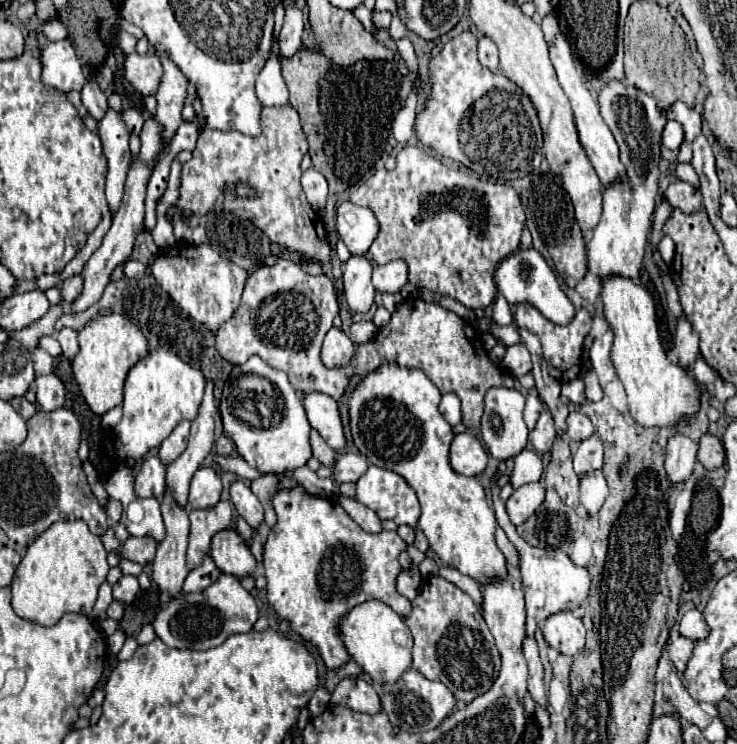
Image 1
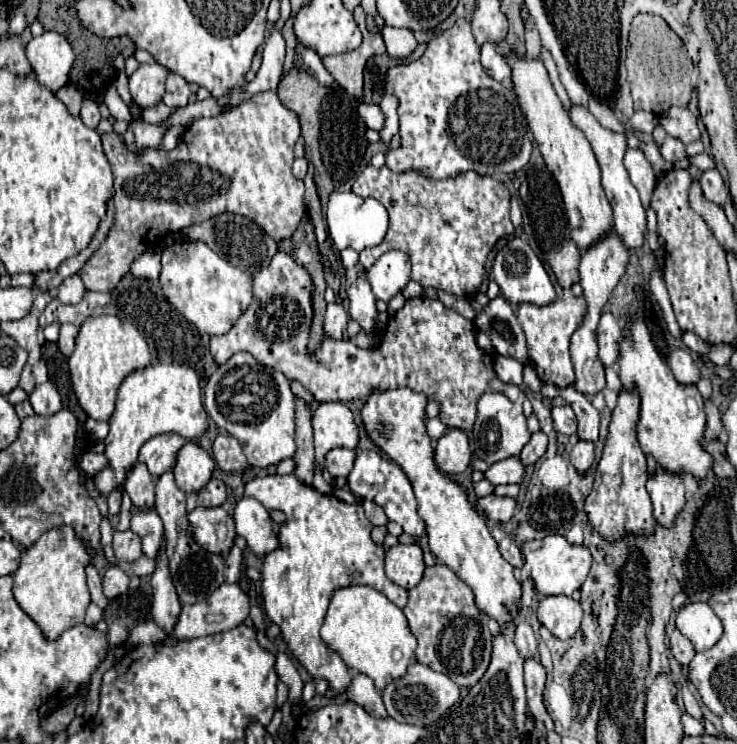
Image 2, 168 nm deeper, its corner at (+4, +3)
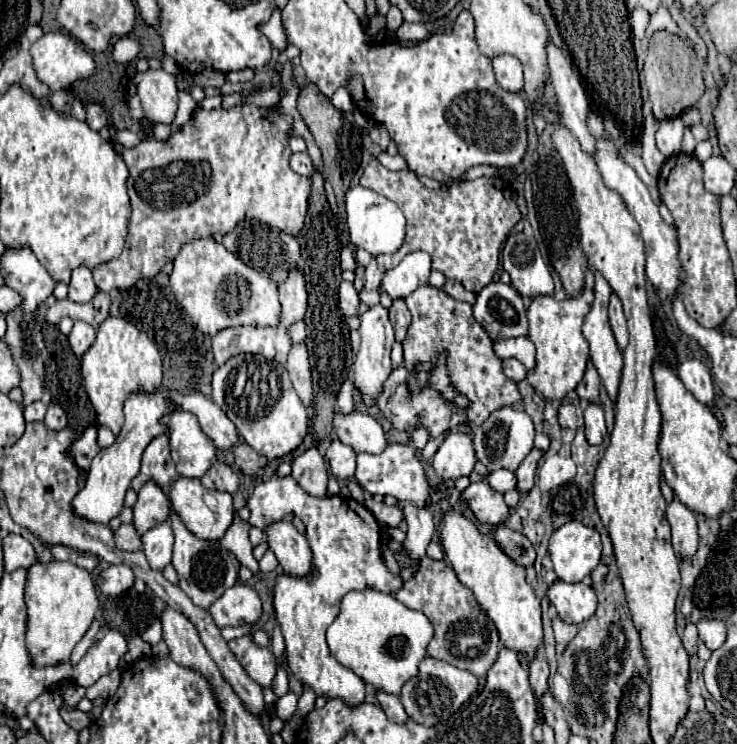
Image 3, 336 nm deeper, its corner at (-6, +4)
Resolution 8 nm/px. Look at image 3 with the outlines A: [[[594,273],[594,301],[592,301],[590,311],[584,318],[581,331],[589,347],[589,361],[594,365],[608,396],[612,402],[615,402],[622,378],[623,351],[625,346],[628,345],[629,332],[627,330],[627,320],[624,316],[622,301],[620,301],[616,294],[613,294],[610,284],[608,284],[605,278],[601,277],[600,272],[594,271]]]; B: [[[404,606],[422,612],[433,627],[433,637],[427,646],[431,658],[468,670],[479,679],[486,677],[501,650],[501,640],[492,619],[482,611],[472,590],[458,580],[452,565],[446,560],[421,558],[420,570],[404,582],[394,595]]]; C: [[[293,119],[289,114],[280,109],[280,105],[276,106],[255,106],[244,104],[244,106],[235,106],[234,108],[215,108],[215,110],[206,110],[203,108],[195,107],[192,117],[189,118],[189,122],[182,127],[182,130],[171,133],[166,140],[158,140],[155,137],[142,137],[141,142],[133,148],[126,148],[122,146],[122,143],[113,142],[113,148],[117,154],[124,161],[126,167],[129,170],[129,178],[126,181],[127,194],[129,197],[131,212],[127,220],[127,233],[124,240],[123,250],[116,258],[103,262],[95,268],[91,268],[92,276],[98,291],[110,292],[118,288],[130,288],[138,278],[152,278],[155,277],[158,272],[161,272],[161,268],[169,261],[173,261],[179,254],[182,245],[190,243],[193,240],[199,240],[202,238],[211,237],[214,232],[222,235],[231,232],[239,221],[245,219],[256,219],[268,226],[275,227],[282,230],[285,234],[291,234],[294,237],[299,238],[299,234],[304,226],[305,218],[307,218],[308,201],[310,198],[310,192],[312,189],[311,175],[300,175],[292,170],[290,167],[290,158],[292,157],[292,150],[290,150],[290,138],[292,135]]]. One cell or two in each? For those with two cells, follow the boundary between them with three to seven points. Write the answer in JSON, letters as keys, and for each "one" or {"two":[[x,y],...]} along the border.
{"A":{"two":[[612,292],[608,302],[607,316],[613,338],[622,351]]},"B":"one","C":"one"}

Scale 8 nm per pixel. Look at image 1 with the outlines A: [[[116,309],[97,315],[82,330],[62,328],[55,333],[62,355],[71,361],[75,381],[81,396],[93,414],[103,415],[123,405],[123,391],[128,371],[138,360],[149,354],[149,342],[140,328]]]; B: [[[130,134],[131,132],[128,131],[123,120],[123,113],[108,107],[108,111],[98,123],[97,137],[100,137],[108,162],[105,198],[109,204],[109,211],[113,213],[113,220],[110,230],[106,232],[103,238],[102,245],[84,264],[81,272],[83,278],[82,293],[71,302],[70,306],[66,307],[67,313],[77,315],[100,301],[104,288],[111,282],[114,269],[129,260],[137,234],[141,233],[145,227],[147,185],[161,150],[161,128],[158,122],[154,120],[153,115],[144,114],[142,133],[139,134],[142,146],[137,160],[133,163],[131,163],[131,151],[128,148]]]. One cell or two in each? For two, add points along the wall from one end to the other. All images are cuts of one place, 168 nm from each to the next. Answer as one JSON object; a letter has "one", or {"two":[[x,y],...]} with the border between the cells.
{"A":{"two":[[78,331],[76,335],[78,350],[71,360]]},"B":{"two":[[131,163],[127,169],[123,183],[123,192],[115,213]]}}

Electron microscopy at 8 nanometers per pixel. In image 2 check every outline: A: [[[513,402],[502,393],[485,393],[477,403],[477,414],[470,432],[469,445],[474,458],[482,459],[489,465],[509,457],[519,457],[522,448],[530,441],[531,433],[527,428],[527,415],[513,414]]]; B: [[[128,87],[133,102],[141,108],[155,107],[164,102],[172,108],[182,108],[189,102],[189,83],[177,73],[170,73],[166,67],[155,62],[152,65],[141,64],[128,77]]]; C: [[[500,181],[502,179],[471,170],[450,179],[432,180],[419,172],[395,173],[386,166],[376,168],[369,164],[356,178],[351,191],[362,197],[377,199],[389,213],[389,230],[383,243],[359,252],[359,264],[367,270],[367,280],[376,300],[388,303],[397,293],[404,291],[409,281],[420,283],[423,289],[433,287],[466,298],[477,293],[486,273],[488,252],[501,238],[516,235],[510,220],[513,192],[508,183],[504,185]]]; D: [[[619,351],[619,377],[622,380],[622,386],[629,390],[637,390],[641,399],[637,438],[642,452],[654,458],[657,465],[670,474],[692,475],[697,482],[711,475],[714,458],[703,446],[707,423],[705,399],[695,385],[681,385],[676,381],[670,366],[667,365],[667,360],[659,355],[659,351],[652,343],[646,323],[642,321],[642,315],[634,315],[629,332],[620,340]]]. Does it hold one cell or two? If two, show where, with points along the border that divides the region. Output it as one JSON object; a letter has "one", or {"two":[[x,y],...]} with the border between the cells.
{"A":"one","B":{"two":[[170,73],[164,83],[163,101]]},"C":{"two":[[367,270],[384,252],[390,249],[399,249],[409,257],[411,280]]},"D":"one"}

